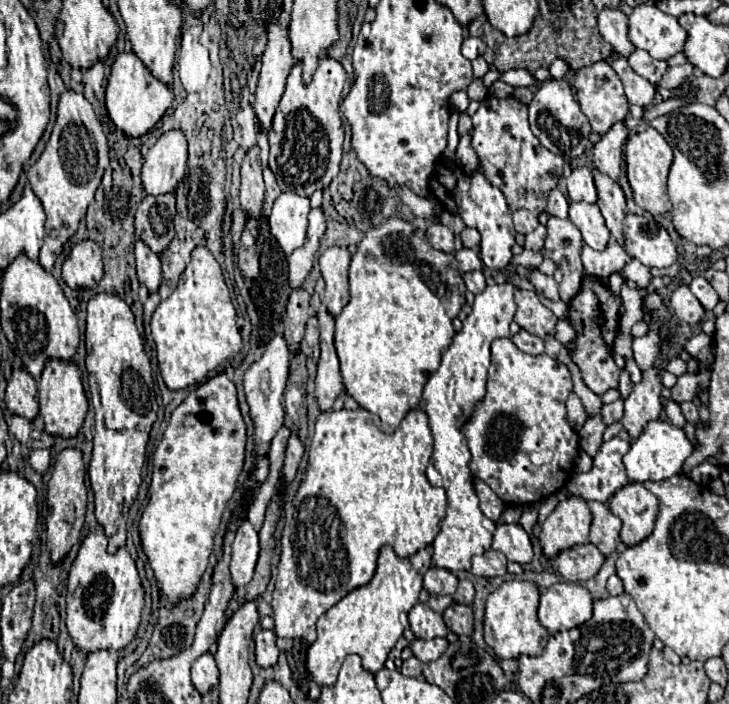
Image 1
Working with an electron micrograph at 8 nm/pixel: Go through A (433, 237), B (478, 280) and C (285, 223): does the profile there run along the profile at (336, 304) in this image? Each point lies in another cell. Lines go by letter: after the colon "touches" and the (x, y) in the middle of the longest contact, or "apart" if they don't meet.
A: apart
B: apart
C: apart

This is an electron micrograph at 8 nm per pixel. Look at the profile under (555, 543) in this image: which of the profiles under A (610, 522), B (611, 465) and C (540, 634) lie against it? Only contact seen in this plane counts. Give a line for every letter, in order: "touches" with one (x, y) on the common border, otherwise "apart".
A: touches (591, 520)
B: touches (580, 497)
C: apart

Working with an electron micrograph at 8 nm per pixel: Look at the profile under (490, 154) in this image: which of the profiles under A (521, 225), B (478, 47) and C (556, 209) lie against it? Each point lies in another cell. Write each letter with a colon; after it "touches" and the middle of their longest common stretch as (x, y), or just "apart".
A: touches (525, 209)
B: apart
C: touches (547, 197)

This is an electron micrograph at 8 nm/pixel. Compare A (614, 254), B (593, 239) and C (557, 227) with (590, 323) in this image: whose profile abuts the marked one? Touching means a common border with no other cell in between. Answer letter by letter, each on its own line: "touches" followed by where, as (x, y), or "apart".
A: touches (593, 274)
B: apart
C: touches (578, 289)

